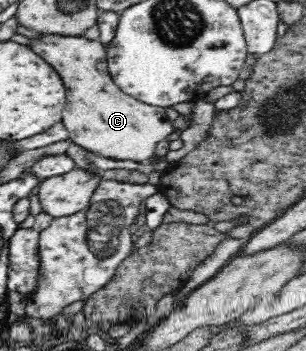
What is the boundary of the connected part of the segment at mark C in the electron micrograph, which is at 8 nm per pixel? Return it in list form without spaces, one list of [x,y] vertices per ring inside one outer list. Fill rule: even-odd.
[[[45,34],[31,42],[33,52],[45,58],[63,78],[67,88],[67,104],[63,108],[63,124],[68,130],[68,138],[77,146],[85,148],[87,152],[95,153],[113,160],[133,160],[143,162],[149,160],[157,148],[157,144],[173,132],[173,121],[167,116],[165,108],[138,101],[123,92],[107,68],[107,51],[105,45],[99,40],[91,40],[85,36],[61,36]]]

